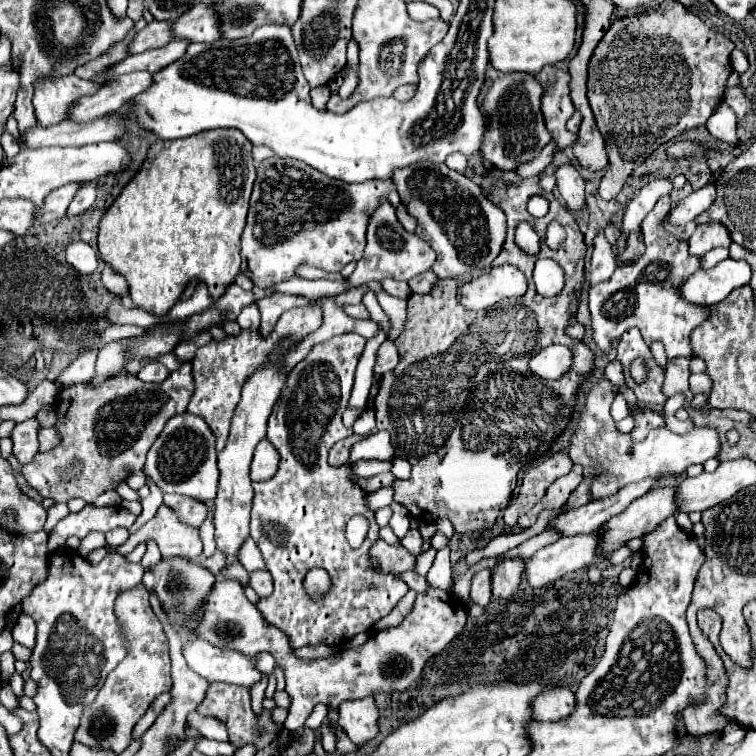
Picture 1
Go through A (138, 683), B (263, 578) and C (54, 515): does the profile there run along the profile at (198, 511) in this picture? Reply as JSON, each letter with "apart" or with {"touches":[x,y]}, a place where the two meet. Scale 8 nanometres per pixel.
{"A":"apart","B":"apart","C":"apart"}

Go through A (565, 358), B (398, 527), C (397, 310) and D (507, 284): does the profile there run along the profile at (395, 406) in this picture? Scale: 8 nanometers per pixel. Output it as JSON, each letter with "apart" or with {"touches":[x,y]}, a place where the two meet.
{"A":{"touches":[542,349]},"B":{"touches":[404,507]},"C":{"touches":[406,321]},"D":{"touches":[520,271]}}

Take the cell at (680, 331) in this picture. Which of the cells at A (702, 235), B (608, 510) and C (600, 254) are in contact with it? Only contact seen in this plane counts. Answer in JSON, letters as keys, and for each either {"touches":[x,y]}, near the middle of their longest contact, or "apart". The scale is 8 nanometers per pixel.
{"A":{"touches":[690,252]},"B":"apart","C":{"touches":[605,279]}}

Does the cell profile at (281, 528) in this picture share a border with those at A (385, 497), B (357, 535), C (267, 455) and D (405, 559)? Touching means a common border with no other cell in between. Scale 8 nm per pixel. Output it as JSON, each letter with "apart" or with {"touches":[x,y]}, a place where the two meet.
{"A":{"touches":[367,505]},"B":{"touches":[366,532]},"C":{"touches":[277,465]},"D":{"touches":[373,566]}}

